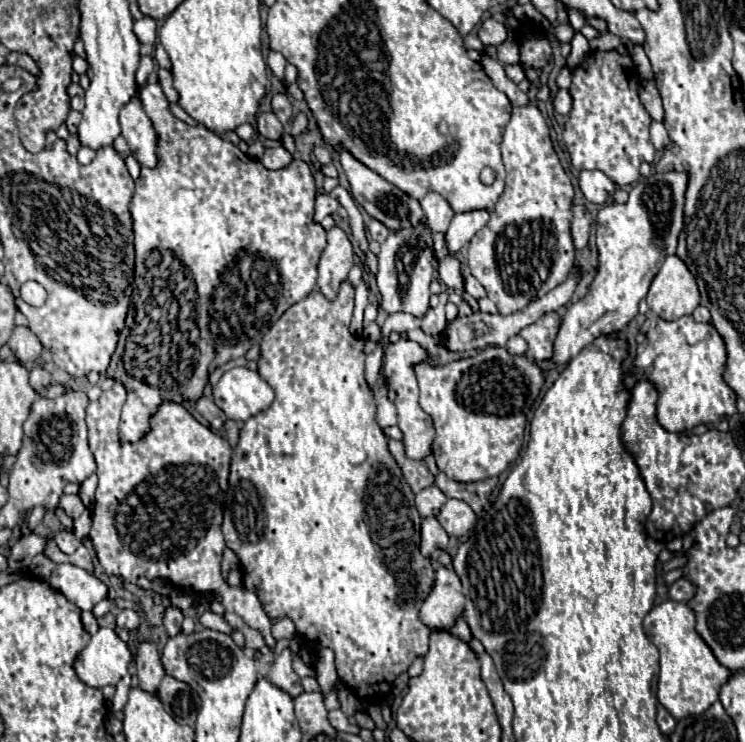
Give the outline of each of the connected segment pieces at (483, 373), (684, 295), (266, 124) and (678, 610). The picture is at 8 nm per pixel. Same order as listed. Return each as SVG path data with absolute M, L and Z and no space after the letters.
M489 346L485 350L481 350L477 356L473 358L465 358L465 360L457 360L457 362L451 362L447 366L441 366L441 368L431 368L429 364L419 364L415 366L415 372L417 372L417 380L419 380L419 388L421 388L421 408L433 418L433 424L435 424L435 440L433 440L433 456L437 460L437 468L441 472L445 472L449 478L457 480L457 482L479 482L479 480L487 480L487 478L493 478L493 476L499 476L505 468L511 466L511 462L519 456L519 450L523 446L523 432L525 432L525 404L533 404L535 398L539 396L539 390L543 386L543 372L527 358L527 356L511 356L505 348L499 348L499 346Z
M673 254L665 258L647 292L647 304L665 320L691 314L699 306L697 282L679 256Z
M263 112L263 114L257 116L257 132L265 138L279 140L281 134L283 134L283 126L273 112Z
M665 600L655 605L645 616L643 628L661 654L657 698L675 720L697 716L719 700L719 690L729 680L729 670L717 662L711 648L695 632L695 614L687 604Z

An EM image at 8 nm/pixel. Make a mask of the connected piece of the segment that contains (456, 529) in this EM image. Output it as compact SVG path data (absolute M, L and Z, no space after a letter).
M447 500L439 514L439 524L449 536L463 536L475 526L475 512L463 500Z

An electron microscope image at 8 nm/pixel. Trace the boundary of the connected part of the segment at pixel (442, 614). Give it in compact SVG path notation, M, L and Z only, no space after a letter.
M441 566L435 572L433 588L421 606L419 620L431 630L445 630L463 616L463 610L465 596L461 592L461 582L453 570Z

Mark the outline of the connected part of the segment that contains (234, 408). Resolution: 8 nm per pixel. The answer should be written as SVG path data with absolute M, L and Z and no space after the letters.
M249 368L227 370L213 386L213 400L227 418L245 422L273 402L271 386Z

